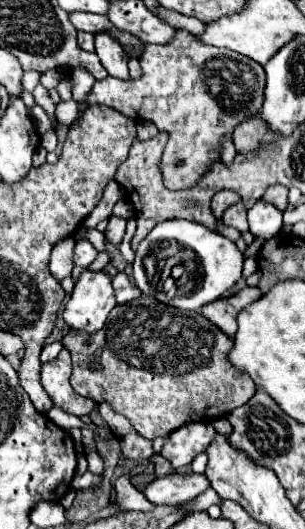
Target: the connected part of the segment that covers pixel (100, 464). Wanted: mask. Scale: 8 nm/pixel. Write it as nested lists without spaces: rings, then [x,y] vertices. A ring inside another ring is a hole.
[[[86,447],[86,459],[88,459],[88,471],[92,471],[96,475],[104,473],[104,461],[92,447]]]

